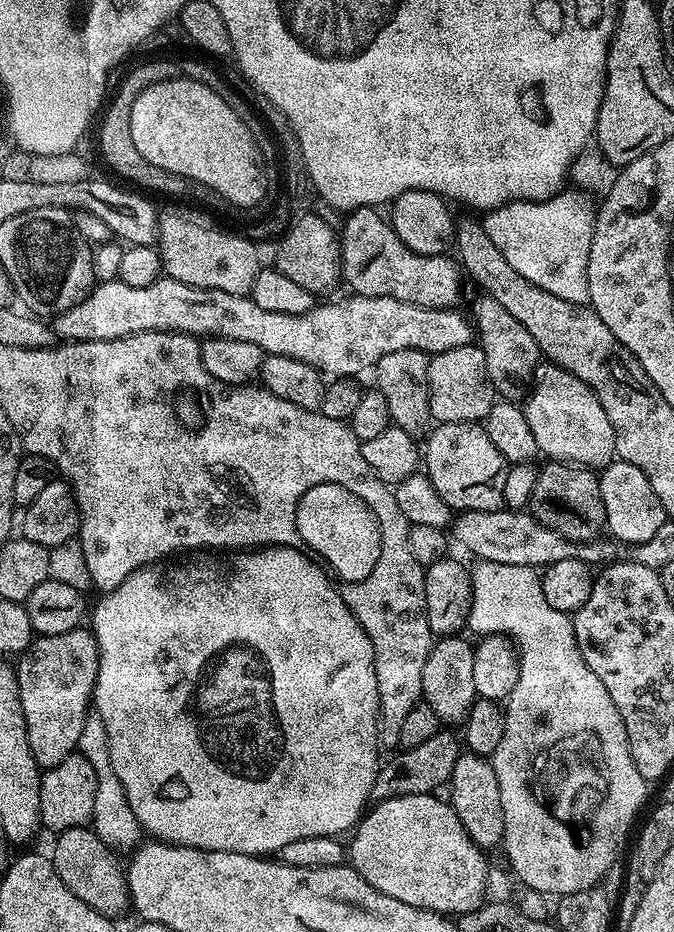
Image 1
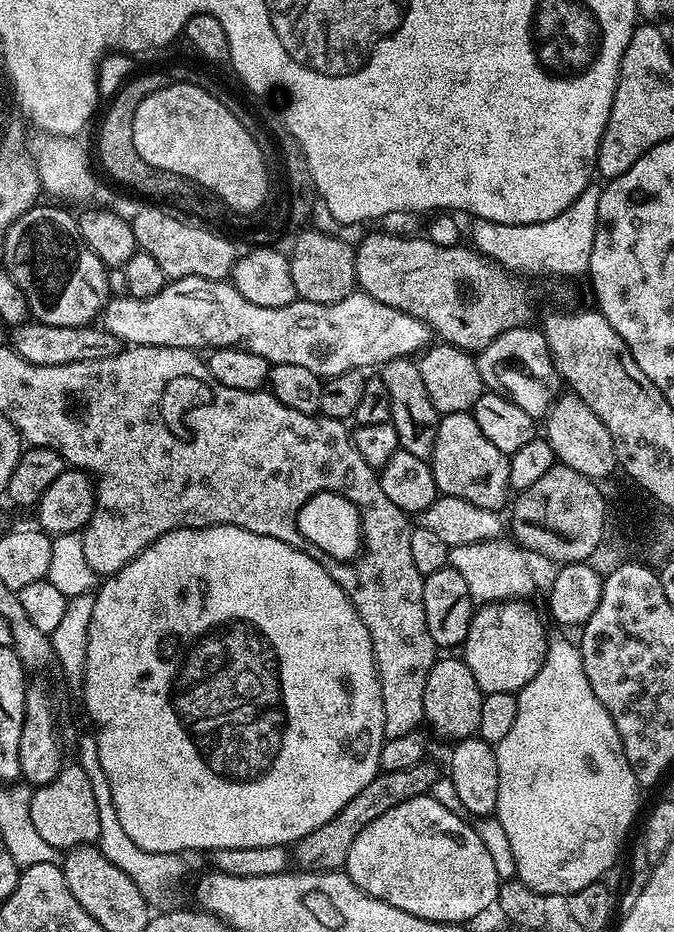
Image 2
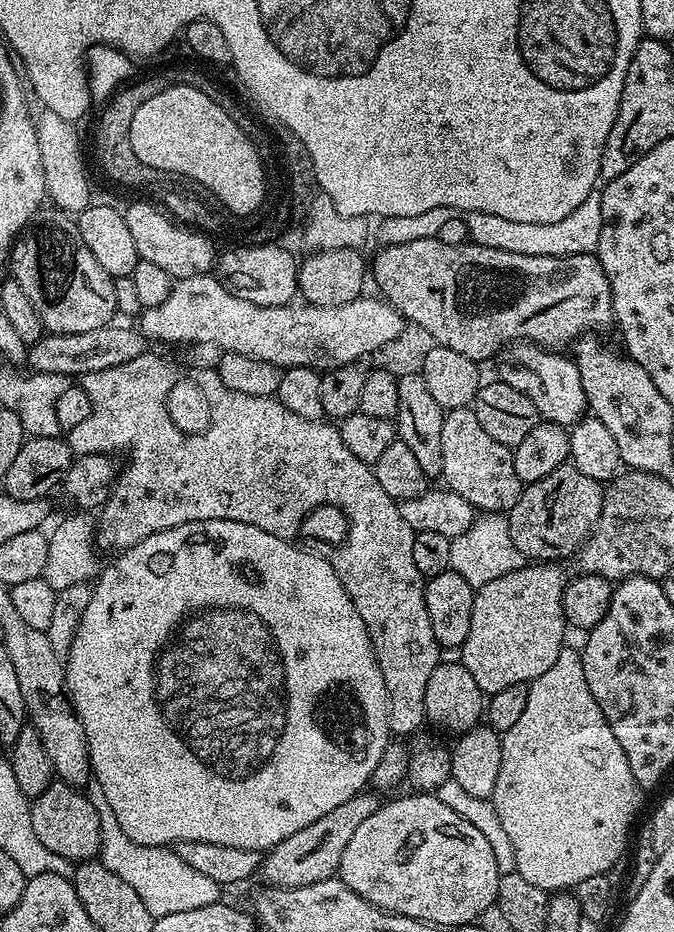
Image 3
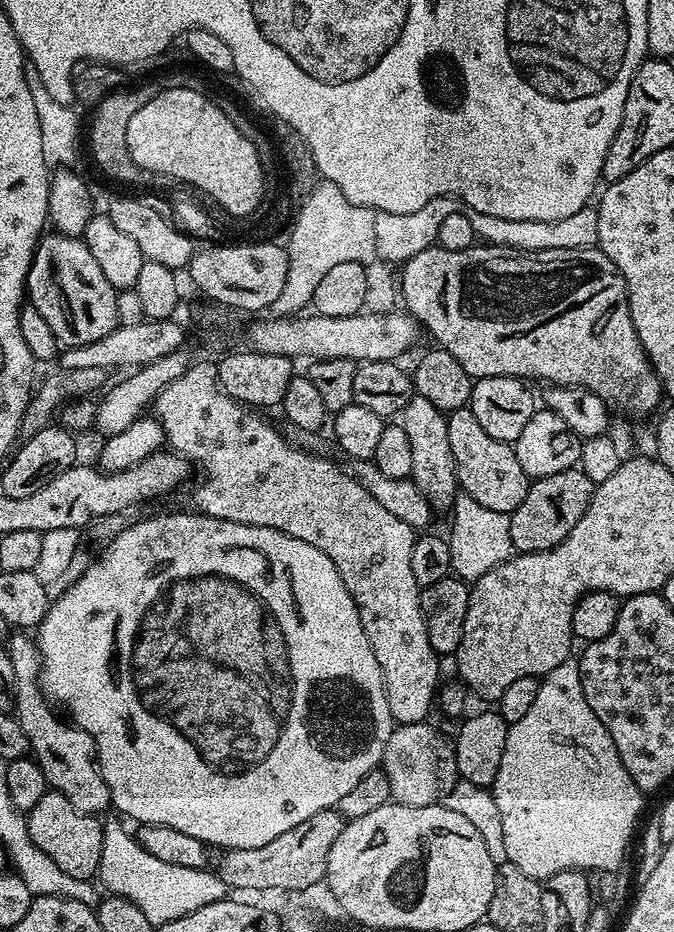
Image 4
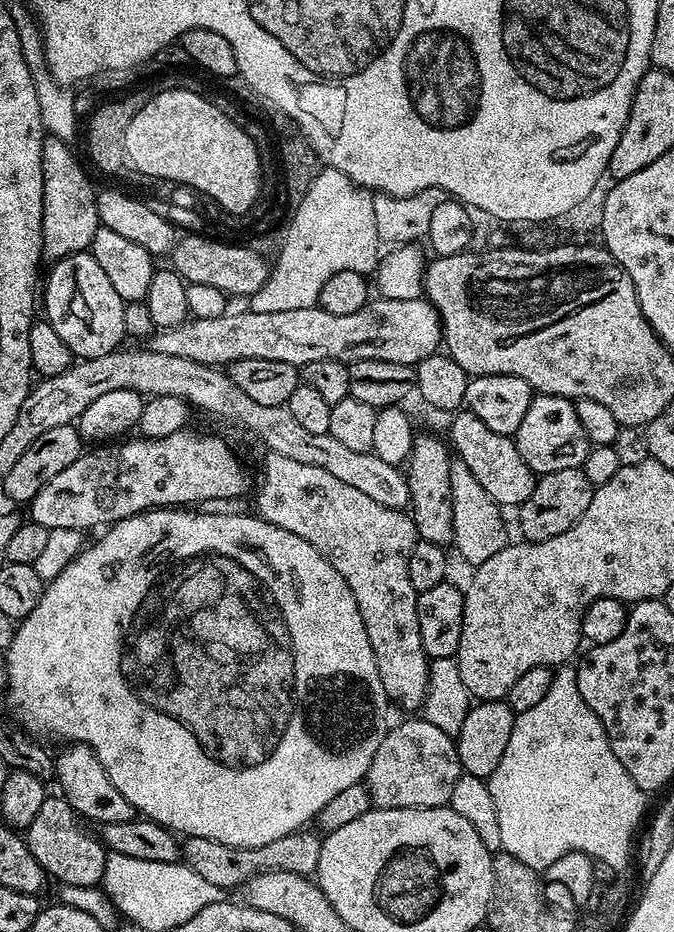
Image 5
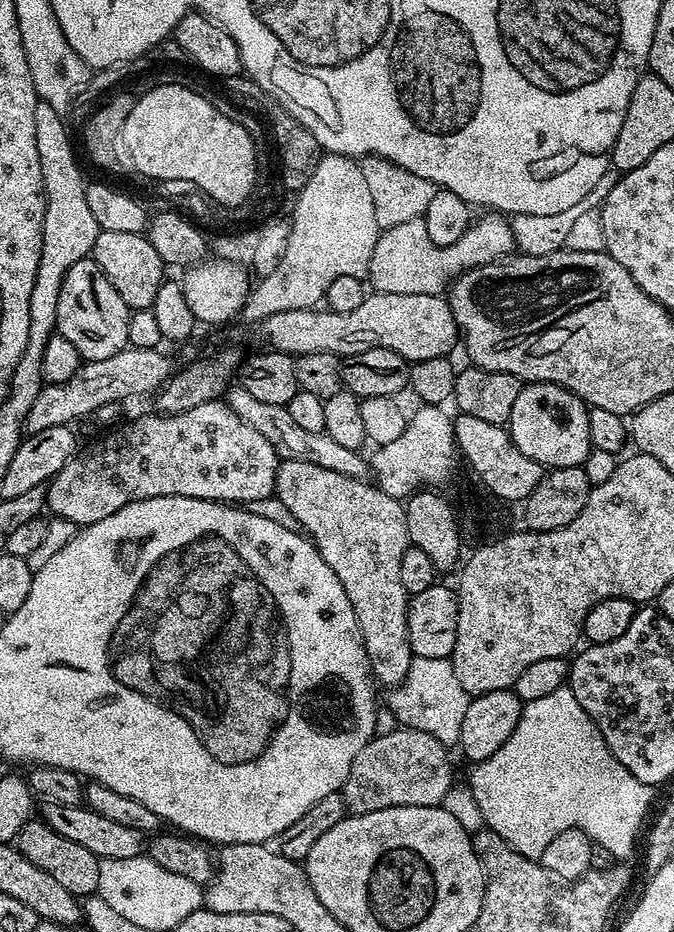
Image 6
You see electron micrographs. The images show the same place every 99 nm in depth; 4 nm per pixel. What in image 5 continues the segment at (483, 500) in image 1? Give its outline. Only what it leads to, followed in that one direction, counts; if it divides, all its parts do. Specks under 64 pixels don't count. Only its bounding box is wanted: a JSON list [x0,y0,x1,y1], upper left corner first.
[451,410,538,506]

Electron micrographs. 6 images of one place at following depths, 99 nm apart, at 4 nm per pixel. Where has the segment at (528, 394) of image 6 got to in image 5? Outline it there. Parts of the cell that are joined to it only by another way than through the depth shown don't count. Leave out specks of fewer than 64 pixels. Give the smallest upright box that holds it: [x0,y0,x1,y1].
[514,396,590,474]

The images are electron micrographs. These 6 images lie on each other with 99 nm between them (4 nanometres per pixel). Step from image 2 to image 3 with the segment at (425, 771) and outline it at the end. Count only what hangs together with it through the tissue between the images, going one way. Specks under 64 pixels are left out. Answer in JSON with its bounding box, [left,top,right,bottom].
[259,790,382,888]

